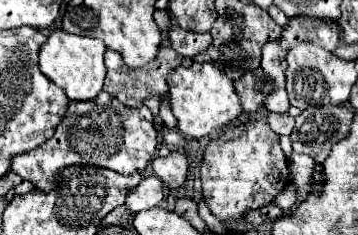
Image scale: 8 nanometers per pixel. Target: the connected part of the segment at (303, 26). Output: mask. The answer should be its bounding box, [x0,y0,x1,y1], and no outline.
[281,19,339,51]

